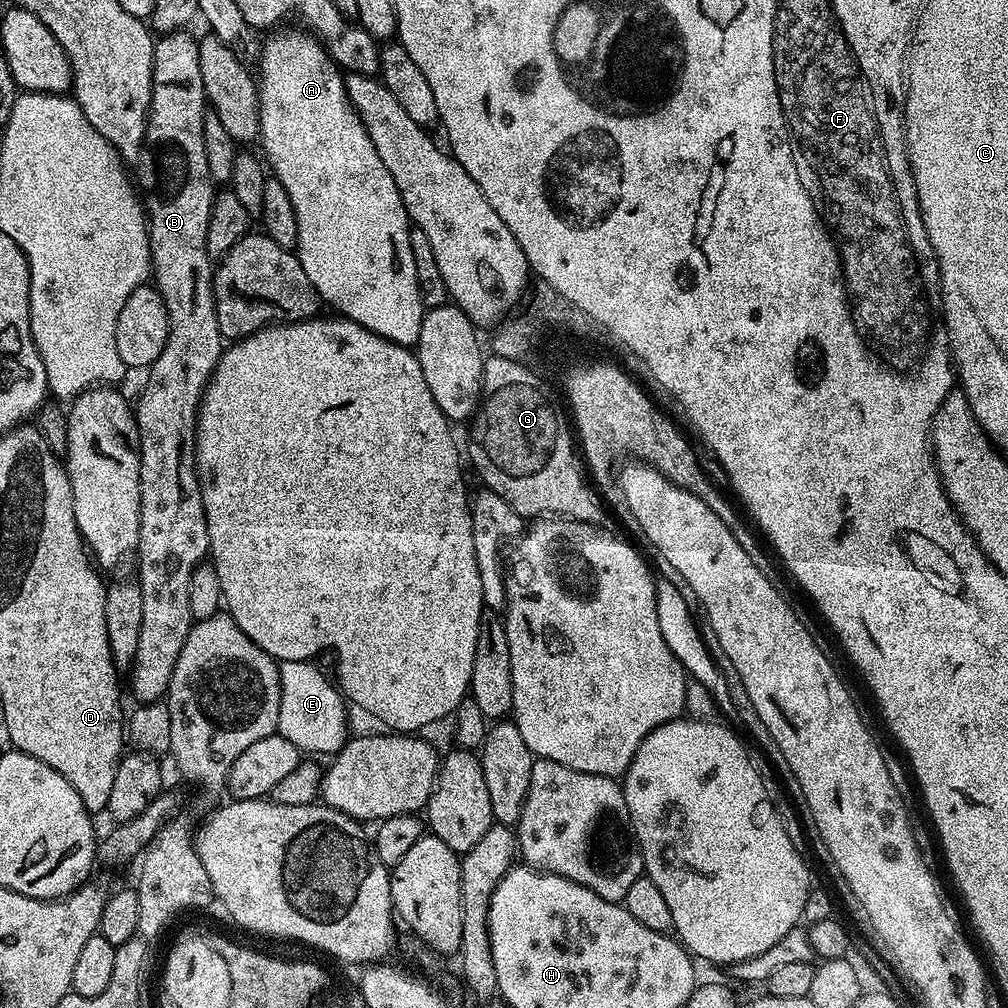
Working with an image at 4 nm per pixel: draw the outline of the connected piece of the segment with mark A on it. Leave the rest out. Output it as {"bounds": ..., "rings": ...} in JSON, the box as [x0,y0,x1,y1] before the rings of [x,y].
{"bounds":[258,32,426,346],"rings":[[[280,32],[265,42],[264,53],[260,56],[260,76],[258,75],[258,101],[260,103],[258,140],[259,143],[264,143],[264,152],[268,155],[266,164],[271,175],[282,181],[286,194],[294,206],[294,214],[298,222],[295,251],[300,257],[302,270],[306,270],[306,278],[310,278],[310,282],[316,288],[317,296],[321,301],[328,303],[329,300],[336,307],[333,309],[339,315],[352,320],[355,324],[361,324],[363,328],[371,328],[374,334],[392,340],[396,344],[414,346],[418,342],[418,334],[426,309],[418,290],[414,254],[410,250],[408,213],[404,211],[404,203],[400,197],[398,186],[394,186],[394,178],[390,178],[390,170],[386,170],[386,166],[382,166],[382,158],[378,158],[378,150],[374,150],[374,142],[370,142],[364,123],[361,122],[359,114],[348,100],[348,92],[344,89],[345,77],[342,75],[341,69],[329,55],[323,43],[315,35],[312,36],[307,36],[304,32]]]}

